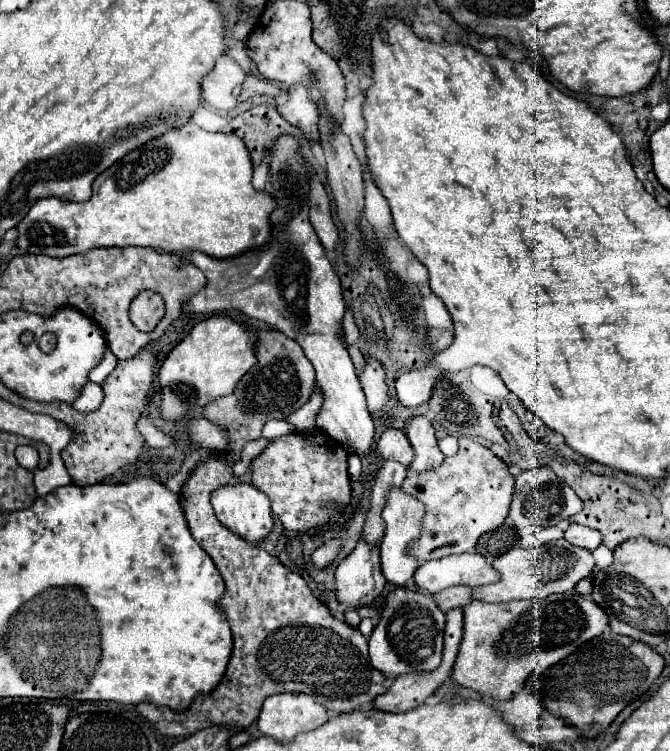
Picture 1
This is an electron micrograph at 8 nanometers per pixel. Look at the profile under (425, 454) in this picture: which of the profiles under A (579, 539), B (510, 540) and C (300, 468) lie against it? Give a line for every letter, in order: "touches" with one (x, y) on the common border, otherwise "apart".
A: apart
B: apart
C: apart

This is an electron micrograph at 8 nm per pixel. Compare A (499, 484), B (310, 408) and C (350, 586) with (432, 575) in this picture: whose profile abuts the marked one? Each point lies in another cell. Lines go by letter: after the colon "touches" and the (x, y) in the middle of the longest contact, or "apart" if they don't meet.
A: touches (448, 555)
B: apart
C: apart

